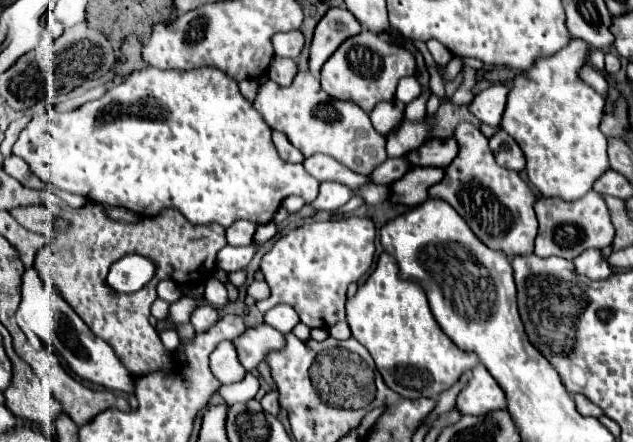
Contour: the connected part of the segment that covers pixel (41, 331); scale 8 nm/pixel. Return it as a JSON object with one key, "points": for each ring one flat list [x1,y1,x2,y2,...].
{"points":[[30,268,22,276,22,300,18,306,18,316,26,322,28,328,32,328,40,340,54,348,56,354,60,354,66,364,72,368,72,372,88,382,106,386,110,390,122,390,132,392,134,380,130,372,120,364,114,350,100,338,96,338,90,328,84,324,84,320,72,310,72,306,60,296,58,290,44,284,40,276,32,276]]}

